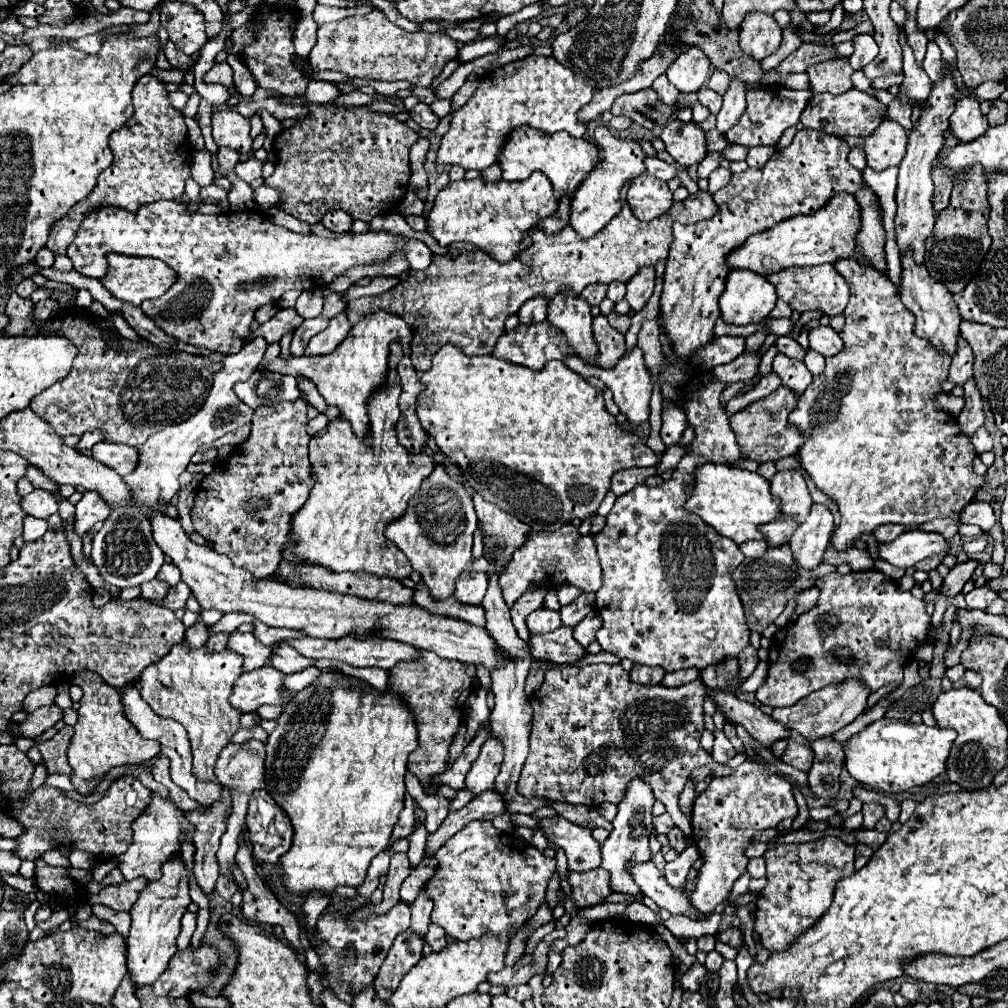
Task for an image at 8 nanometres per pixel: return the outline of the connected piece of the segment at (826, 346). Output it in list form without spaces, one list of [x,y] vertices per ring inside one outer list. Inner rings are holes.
[[[818,326],[810,330],[808,338],[810,338],[810,348],[822,356],[834,356],[844,348],[840,334],[832,326]]]

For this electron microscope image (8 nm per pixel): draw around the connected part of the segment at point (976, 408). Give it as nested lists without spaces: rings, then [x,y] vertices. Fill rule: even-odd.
[[[968,380],[964,384],[964,408],[962,412],[956,416],[956,424],[960,428],[960,432],[966,438],[972,438],[974,432],[984,424],[984,412],[982,412],[982,398],[980,392],[976,388],[974,380]]]

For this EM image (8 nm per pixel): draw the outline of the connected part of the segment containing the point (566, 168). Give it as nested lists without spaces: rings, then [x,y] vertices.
[[[520,126],[510,134],[508,142],[504,144],[498,156],[498,164],[502,166],[504,180],[526,180],[528,174],[540,170],[550,178],[556,192],[560,192],[562,196],[572,196],[578,184],[588,176],[588,172],[600,164],[600,158],[598,146],[584,138],[574,138],[568,132],[544,134],[536,128]]]

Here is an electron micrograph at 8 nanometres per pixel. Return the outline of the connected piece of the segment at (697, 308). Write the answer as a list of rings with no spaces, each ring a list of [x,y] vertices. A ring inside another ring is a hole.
[[[800,128],[792,144],[776,150],[762,168],[748,168],[742,174],[734,174],[732,180],[714,194],[720,206],[716,216],[698,224],[674,224],[674,242],[666,258],[658,318],[676,358],[690,360],[696,350],[714,340],[714,324],[720,318],[718,296],[724,290],[728,274],[724,260],[736,246],[744,244],[748,236],[768,230],[786,218],[816,212],[836,192],[854,194],[862,188],[862,172],[848,164],[850,150],[840,136]]]

